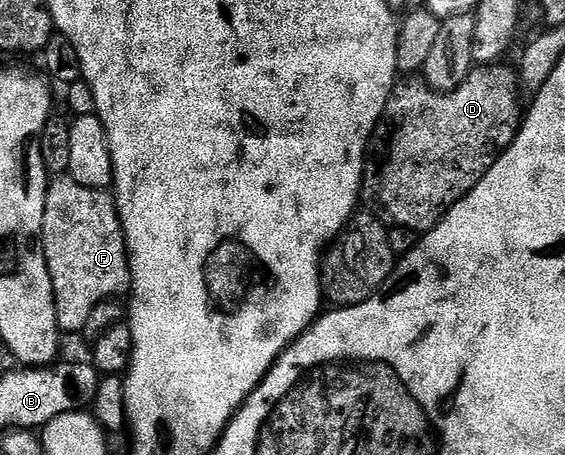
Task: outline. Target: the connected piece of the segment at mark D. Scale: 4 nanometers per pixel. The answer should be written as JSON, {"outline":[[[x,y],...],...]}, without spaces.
{"outline":[[[504,62],[473,67],[472,73],[466,78],[466,82],[462,82],[462,86],[458,86],[458,90],[454,90],[453,92],[436,92],[423,78],[401,79],[393,86],[390,98],[386,102],[386,110],[382,114],[379,125],[372,132],[372,139],[368,145],[368,154],[364,161],[363,203],[367,205],[375,216],[380,217],[385,225],[393,228],[409,228],[417,232],[417,234],[428,232],[463,196],[468,196],[470,190],[474,190],[474,186],[478,186],[478,182],[488,173],[490,166],[494,166],[497,158],[512,145],[514,138],[520,133],[522,123],[520,92],[522,93],[522,85],[517,73],[513,69],[511,72],[504,65]]]}

